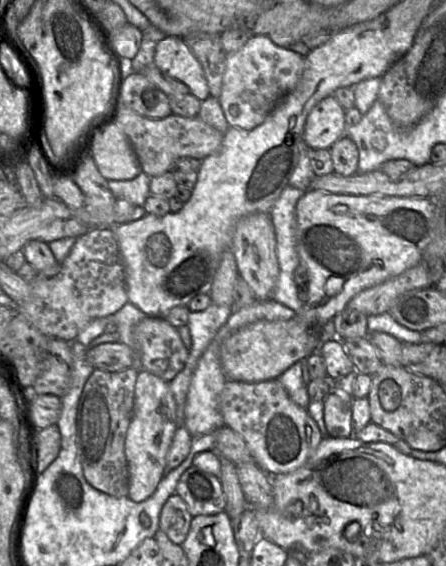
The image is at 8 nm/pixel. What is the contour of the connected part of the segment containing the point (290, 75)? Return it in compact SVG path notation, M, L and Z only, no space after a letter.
M252 35L240 50L226 54L219 101L228 124L243 130L262 124L278 103L295 88L304 65L304 56L277 46L263 35Z

